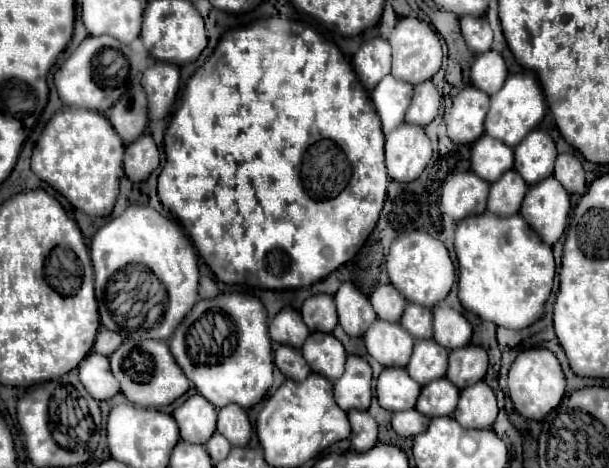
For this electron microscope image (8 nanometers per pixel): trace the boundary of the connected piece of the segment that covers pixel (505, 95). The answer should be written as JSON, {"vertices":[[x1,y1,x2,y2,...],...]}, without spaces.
{"vertices":[[517,73,507,77,507,83,501,91,491,95,491,109,485,119,485,133,493,139,515,147,529,131,533,131,545,115,545,97,535,73]]}

